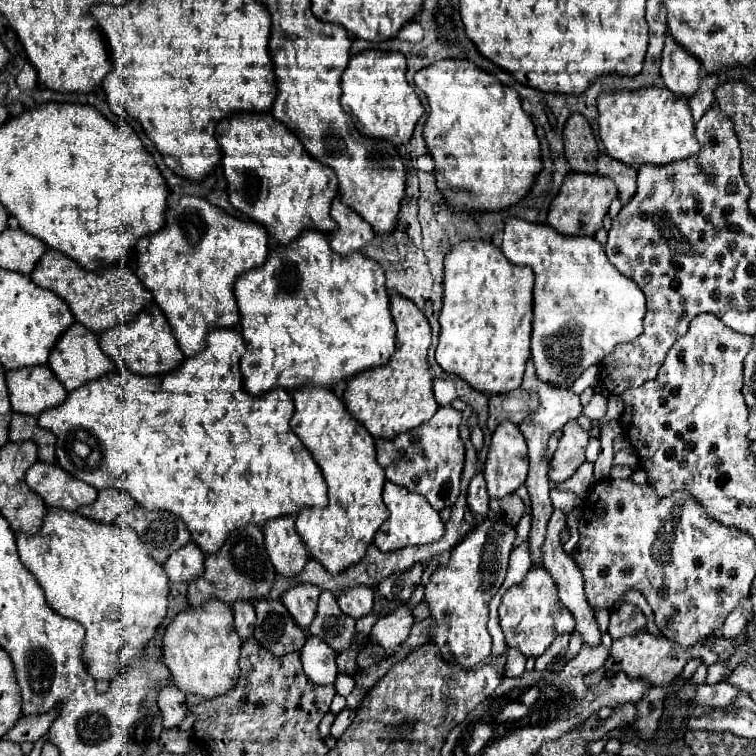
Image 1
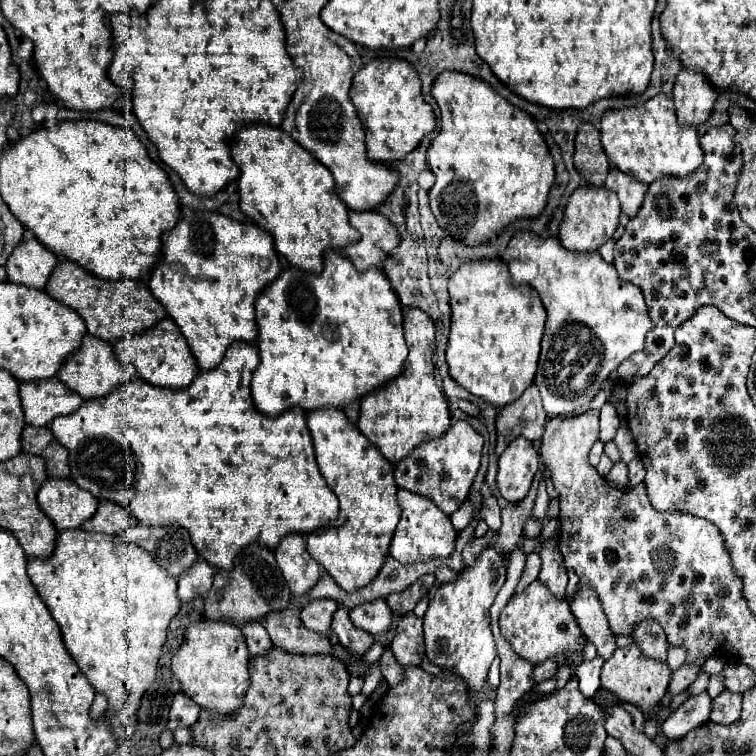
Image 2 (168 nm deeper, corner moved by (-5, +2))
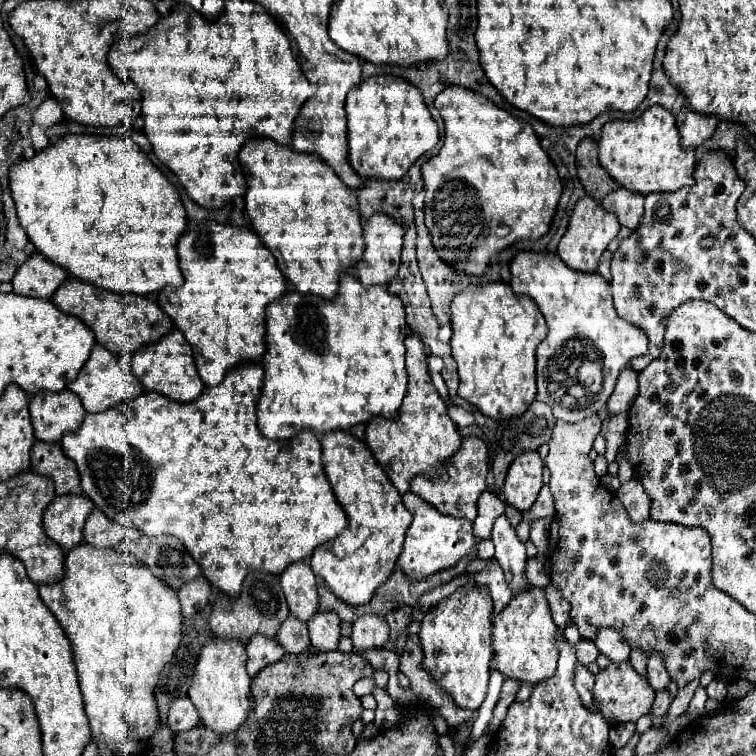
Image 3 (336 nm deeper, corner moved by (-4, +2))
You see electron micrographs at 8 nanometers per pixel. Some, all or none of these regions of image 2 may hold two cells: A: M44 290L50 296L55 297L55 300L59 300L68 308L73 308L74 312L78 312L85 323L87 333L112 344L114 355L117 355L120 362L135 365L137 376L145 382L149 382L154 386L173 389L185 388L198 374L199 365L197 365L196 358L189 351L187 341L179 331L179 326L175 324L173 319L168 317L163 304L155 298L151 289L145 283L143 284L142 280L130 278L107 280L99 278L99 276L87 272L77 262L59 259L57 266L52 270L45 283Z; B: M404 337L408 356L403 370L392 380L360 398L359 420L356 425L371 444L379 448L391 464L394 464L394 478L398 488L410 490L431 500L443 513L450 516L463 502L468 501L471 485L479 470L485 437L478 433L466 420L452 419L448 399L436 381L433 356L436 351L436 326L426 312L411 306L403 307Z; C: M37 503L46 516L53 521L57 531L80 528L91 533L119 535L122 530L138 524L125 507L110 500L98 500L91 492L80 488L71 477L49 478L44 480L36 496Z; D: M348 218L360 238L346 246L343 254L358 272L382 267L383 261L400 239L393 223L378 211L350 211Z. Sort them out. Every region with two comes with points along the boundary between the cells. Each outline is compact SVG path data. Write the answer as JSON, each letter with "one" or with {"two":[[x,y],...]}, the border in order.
{"A":{"two":[[167,317],[142,331],[119,338],[113,345]]},"B":{"two":[[452,419],[444,431],[434,437],[420,441],[394,465]]},"C":{"two":[[100,501],[94,512],[81,526]]},"D":"one"}

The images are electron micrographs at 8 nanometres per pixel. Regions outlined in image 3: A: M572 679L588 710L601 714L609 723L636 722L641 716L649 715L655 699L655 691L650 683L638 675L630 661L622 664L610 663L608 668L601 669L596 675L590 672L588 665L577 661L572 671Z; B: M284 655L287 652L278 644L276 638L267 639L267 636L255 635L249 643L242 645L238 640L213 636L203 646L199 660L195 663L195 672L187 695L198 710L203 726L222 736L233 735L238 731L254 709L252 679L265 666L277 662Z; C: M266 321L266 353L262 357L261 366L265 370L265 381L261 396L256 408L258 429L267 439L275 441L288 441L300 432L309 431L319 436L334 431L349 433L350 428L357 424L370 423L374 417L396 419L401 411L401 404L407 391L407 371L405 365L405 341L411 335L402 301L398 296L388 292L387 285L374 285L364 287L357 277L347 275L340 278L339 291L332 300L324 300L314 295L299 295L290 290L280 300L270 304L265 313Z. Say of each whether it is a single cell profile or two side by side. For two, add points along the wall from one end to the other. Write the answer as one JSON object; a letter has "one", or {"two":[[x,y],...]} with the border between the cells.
{"A":{"two":[[595,675],[592,686],[592,700],[598,712]]},"B":{"two":[[245,645],[245,669],[252,678]]},"C":"one"}

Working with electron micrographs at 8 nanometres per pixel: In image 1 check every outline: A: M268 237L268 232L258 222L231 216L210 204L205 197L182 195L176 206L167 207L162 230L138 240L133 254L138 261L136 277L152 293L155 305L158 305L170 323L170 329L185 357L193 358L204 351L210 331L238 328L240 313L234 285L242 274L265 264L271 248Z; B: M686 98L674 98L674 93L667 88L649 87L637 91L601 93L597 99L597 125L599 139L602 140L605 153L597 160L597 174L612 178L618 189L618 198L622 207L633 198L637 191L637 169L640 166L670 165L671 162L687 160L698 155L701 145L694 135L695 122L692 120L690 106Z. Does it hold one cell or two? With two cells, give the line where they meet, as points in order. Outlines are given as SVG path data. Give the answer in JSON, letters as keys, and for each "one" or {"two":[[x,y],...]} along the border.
{"A":"one","B":{"two":[[605,153],[621,161],[636,169]]}}

